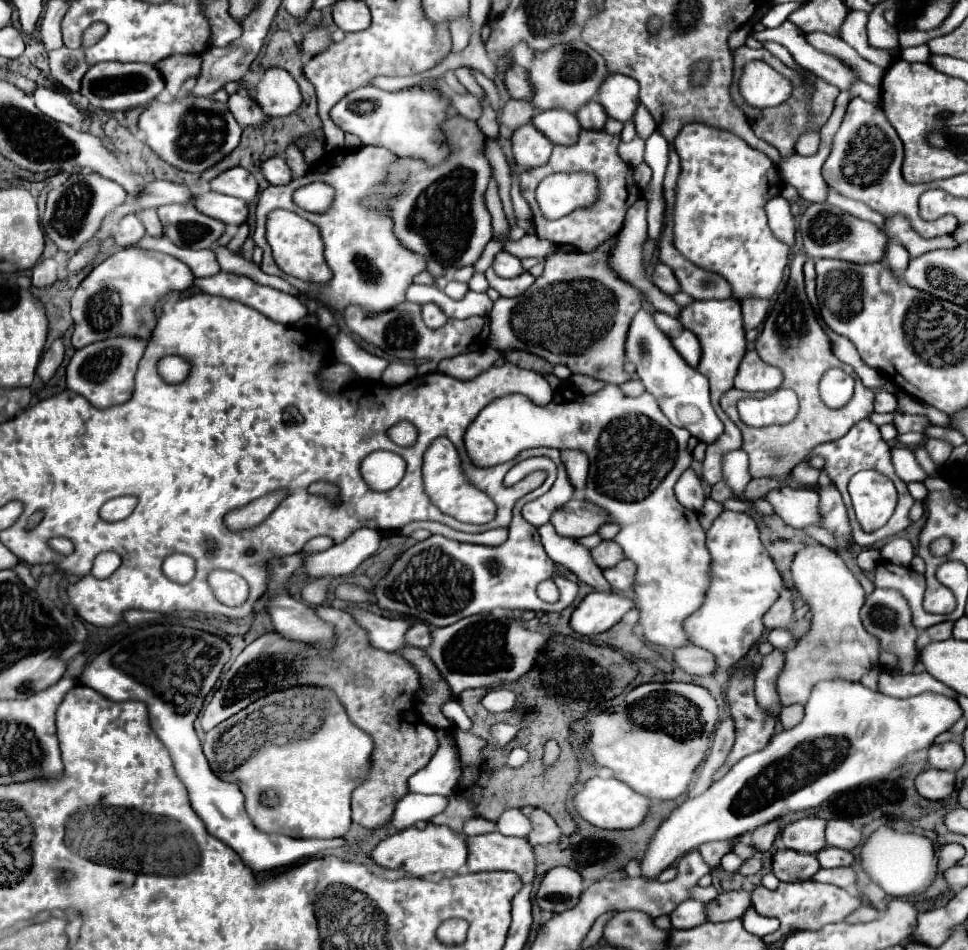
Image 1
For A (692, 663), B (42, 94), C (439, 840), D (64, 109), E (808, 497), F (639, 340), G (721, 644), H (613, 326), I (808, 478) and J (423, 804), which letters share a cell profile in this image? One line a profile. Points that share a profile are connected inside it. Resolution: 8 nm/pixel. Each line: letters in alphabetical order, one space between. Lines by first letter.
A
B D
C
E
F
G
H
I
J

